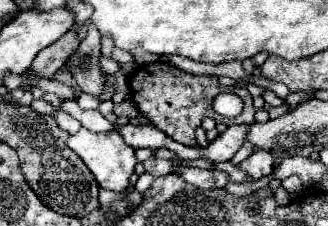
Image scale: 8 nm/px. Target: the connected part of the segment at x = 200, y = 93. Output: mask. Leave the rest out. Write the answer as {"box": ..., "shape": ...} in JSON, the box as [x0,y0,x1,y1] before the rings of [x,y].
{"box":[131,62,255,148],"shape":[[[155,62],[155,64],[145,64],[137,68],[137,74],[131,76],[131,90],[137,92],[137,108],[141,110],[143,116],[147,116],[159,130],[163,130],[169,138],[197,148],[197,138],[195,138],[195,128],[201,124],[205,117],[217,117],[222,119],[212,108],[212,101],[221,92],[235,92],[241,96],[245,102],[245,112],[241,112],[237,118],[223,118],[227,126],[235,124],[253,124],[255,122],[255,108],[251,94],[245,88],[225,88],[219,84],[217,76],[193,76],[177,66],[171,66],[167,62]]]}

